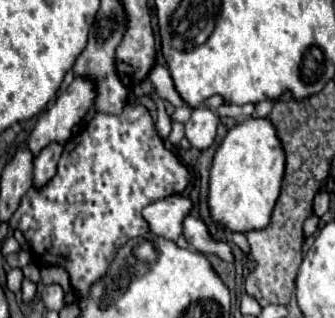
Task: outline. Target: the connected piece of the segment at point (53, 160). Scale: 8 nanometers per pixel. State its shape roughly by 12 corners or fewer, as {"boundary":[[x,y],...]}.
{"boundary":[[59,144],[33,160],[33,186],[43,188],[57,172]]}

